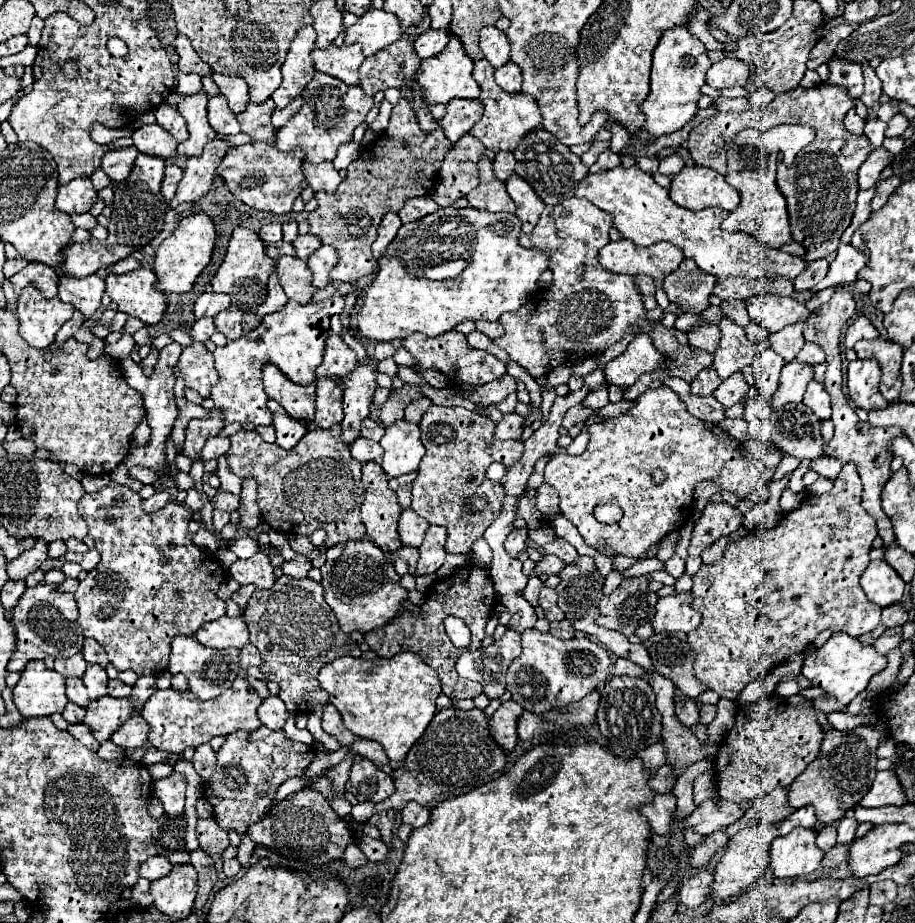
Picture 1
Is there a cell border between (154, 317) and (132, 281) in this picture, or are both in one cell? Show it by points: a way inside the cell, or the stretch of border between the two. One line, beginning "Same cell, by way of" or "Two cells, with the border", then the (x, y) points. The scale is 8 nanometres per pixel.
Same cell, by way of (145, 299)

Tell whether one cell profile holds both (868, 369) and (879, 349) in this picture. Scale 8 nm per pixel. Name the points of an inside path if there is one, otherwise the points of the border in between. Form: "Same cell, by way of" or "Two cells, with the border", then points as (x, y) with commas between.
Two cells, with the border (857, 358), (863, 360), (875, 359), (879, 363), (879, 390), (881, 391), (881, 394), (885, 397), (885, 400), (888, 400), (890, 403)

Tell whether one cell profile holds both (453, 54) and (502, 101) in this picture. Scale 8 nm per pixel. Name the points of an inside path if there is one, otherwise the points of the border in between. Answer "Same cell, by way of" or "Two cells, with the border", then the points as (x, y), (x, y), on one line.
Two cells, with the border (474, 62), (472, 75), (475, 79), (475, 82), (477, 82), (479, 88), (481, 89), (481, 93), (479, 94), (479, 97), (477, 99)

